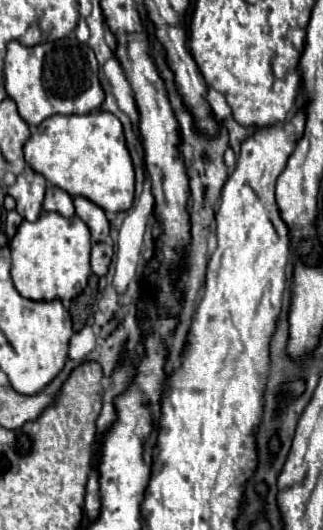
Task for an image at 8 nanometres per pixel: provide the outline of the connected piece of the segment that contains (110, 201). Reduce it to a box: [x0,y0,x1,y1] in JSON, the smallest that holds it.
[25,111,135,213]

